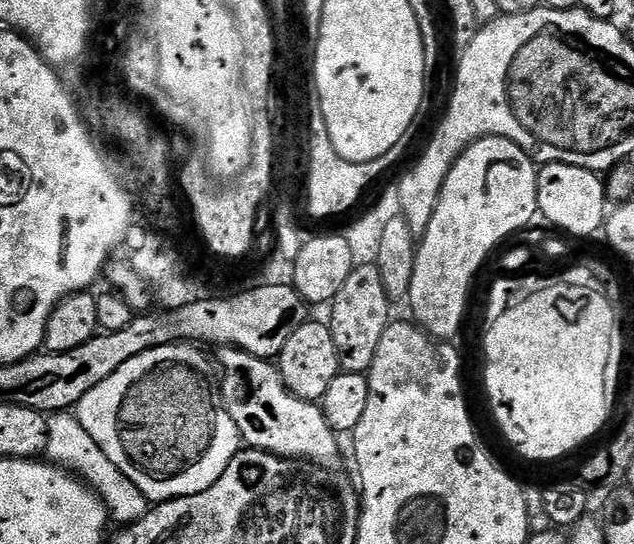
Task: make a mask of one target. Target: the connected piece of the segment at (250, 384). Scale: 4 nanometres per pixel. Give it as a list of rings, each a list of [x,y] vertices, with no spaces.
[[[233,347],[219,348],[217,353],[216,385],[222,404],[226,406],[228,415],[232,415],[232,423],[236,423],[243,442],[249,448],[275,453],[278,457],[301,459],[306,463],[314,461],[310,463],[318,467],[333,466],[333,461],[338,457],[340,437],[332,431],[332,427],[328,427],[321,404],[305,401],[290,392],[273,360]]]

